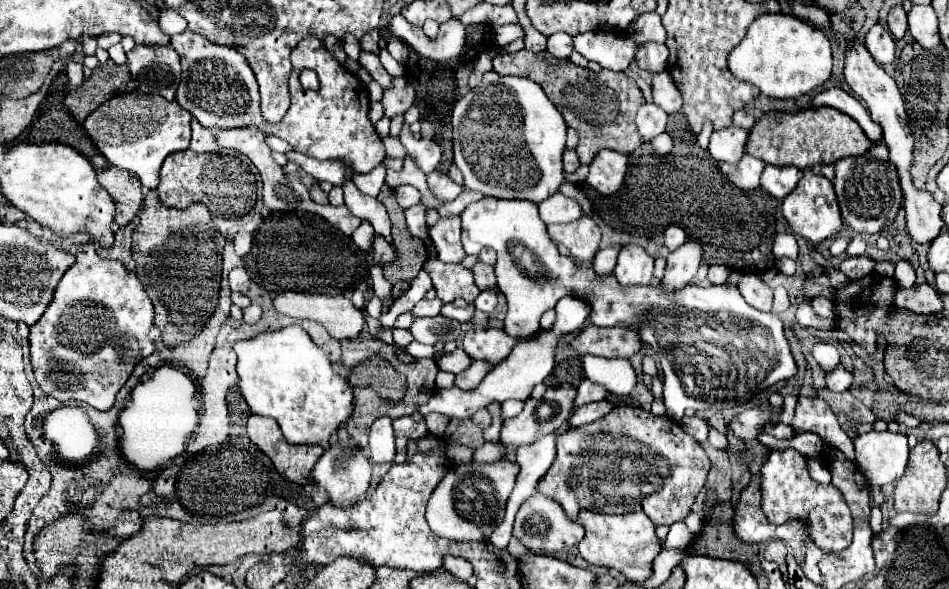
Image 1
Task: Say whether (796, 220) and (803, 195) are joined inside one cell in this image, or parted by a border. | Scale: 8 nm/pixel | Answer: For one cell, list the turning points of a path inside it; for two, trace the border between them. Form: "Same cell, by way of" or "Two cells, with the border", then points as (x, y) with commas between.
Same cell, by way of (797, 220)

